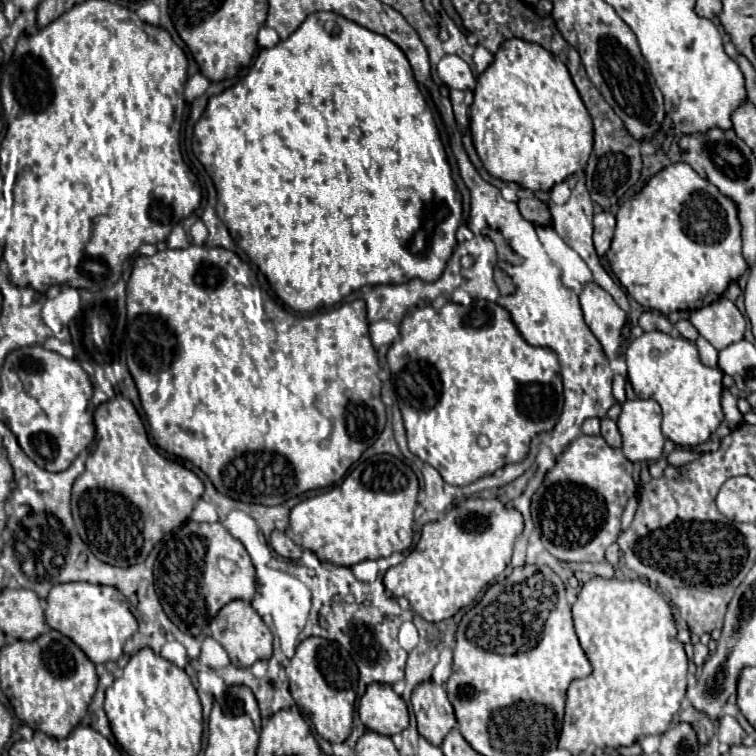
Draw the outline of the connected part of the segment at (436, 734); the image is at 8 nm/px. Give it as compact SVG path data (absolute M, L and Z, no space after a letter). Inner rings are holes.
M434 682L420 684L412 692L412 708L418 734L434 746L440 746L444 736L456 726L454 710L448 702L444 686L438 686Z

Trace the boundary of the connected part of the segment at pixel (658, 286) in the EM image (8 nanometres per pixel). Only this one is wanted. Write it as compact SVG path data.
M676 162L654 174L640 192L626 200L616 212L616 228L610 250L606 252L612 272L644 308L658 310L664 316L676 310L698 310L718 300L732 280L738 280L748 262L742 256L738 206L728 196L722 196L710 180L698 176L686 162Z

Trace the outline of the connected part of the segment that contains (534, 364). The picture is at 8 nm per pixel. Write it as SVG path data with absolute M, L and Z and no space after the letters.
M486 300L474 302L478 304L460 306L446 302L442 308L416 308L402 320L398 342L394 342L388 350L392 382L396 382L394 386L398 394L398 406L408 434L408 448L420 460L434 466L452 486L468 486L488 474L494 474L506 464L522 462L528 456L532 438L554 428L558 416L562 414L564 402L564 398L560 398L562 378L556 352L526 344L510 314L502 306L494 302L490 304Z

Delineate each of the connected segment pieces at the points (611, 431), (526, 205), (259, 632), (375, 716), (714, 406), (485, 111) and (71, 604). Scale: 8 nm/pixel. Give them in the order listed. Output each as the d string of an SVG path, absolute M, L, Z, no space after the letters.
M602 418L602 438L606 440L606 444L610 444L612 448L620 448L622 446L622 438L618 432L618 426L614 420L610 418Z
M536 196L520 198L520 200L518 200L518 208L520 208L520 214L522 214L528 222L532 222L534 226L550 226L550 224L552 224L552 216L550 216L548 204L542 202L542 200L536 198Z
M232 600L226 604L210 624L214 640L222 644L230 658L236 658L240 668L250 668L258 660L268 660L272 656L272 632L262 622L262 618L254 612L254 608L244 600Z
M370 684L360 700L358 714L366 728L384 736L408 728L406 702L388 684Z
M644 332L626 348L628 380L638 398L656 400L662 408L662 432L676 444L702 444L722 424L722 372L702 366L696 344L664 332Z
M512 38L506 40L500 50L494 56L494 62L478 76L478 84L474 90L474 102L470 106L470 130L472 130L472 140L474 140L474 148L486 168L486 172L502 182L516 182L518 186L534 192L534 194L548 194L556 184L564 182L568 176L572 176L574 172L582 170L588 162L588 156L592 152L592 120L590 114L586 112L586 106L582 104L582 98L578 96L578 90L574 88L574 82L568 74L568 68L562 64L562 60L558 60L558 56L554 56L552 52L544 50L540 44L532 44L520 38Z
M70 582L54 586L48 594L46 624L62 632L64 636L70 636L70 640L74 640L74 644L78 644L78 648L82 648L82 652L86 652L86 656L94 664L116 662L122 656L126 640L138 630L138 622L132 616L120 590L90 582Z

